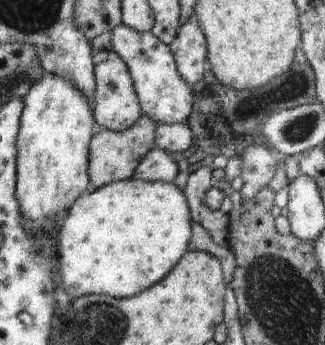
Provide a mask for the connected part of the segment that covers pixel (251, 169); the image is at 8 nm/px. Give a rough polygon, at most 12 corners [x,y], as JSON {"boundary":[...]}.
{"boundary":[[260,143],[245,149],[237,181],[242,204],[277,172],[279,159]]}

